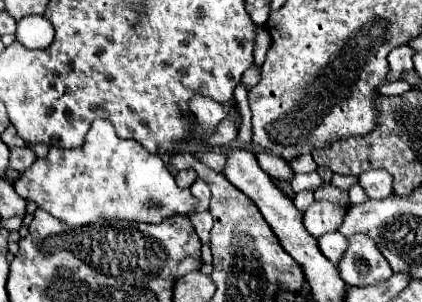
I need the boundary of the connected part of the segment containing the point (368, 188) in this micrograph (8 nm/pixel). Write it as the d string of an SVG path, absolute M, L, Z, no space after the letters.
M377 168L377 170L365 170L361 176L359 176L359 184L363 186L363 190L367 192L369 198L385 198L385 196L391 196L393 194L393 178L389 172Z

